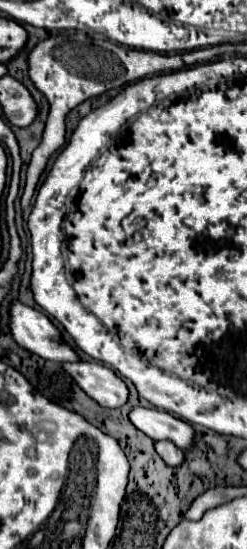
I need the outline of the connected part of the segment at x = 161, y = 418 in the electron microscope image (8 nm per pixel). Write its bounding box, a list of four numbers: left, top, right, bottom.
[128,406,194,450]

